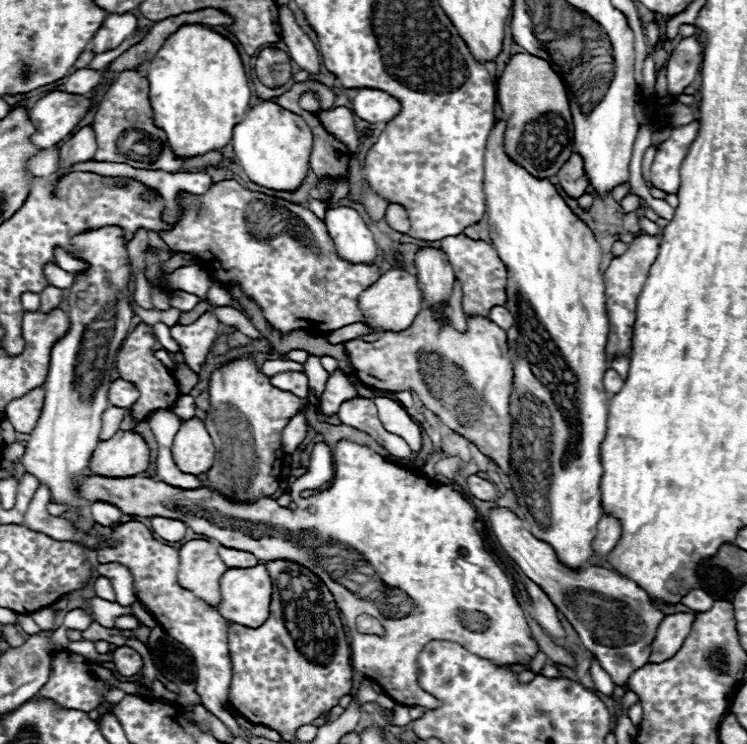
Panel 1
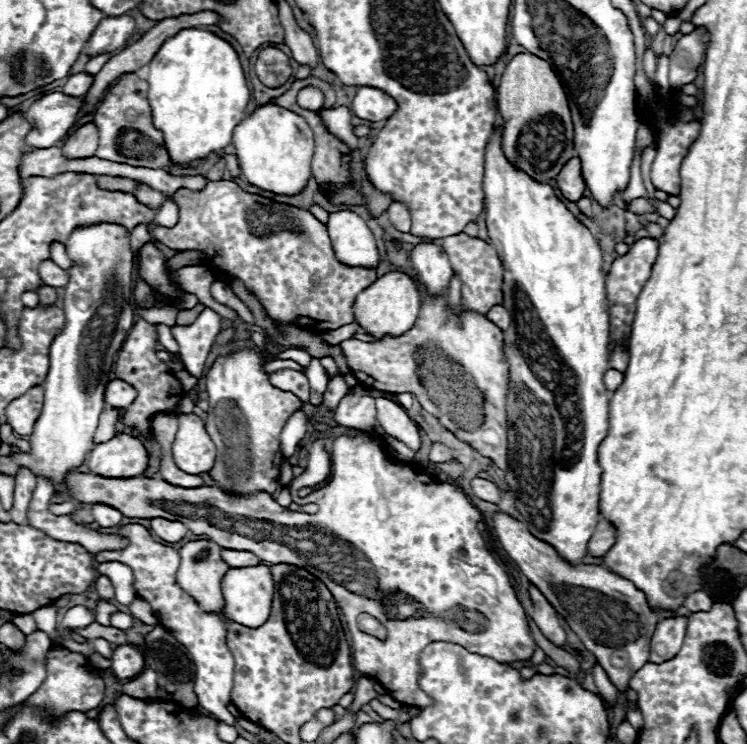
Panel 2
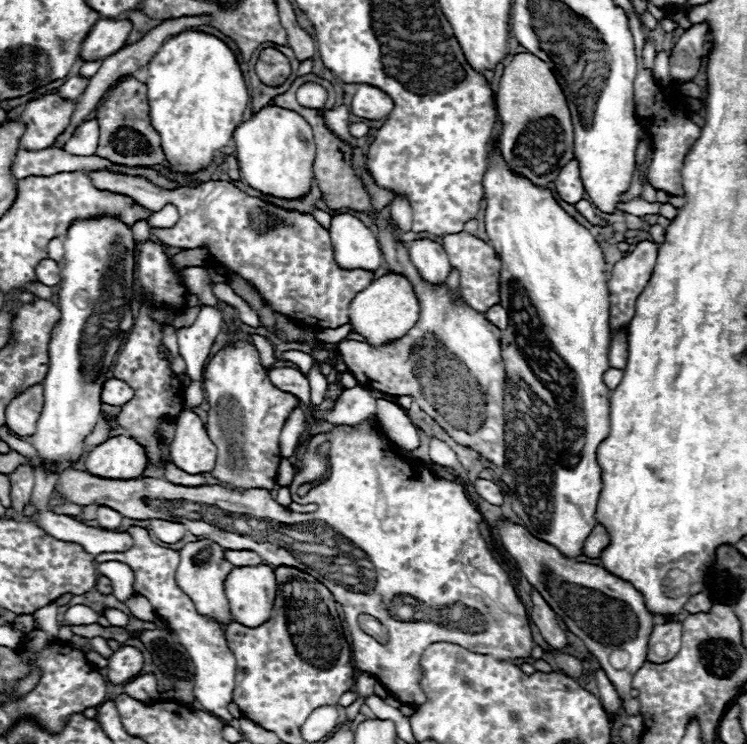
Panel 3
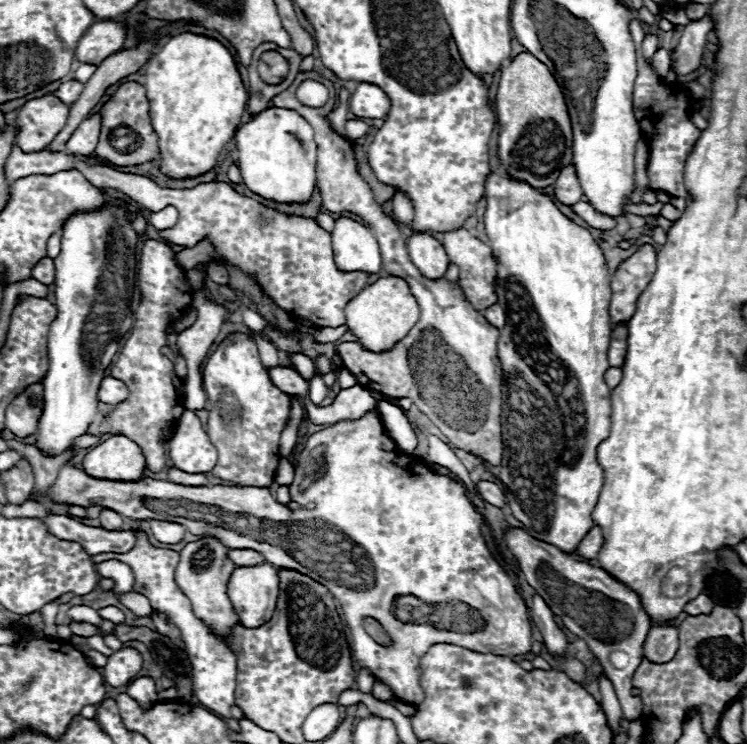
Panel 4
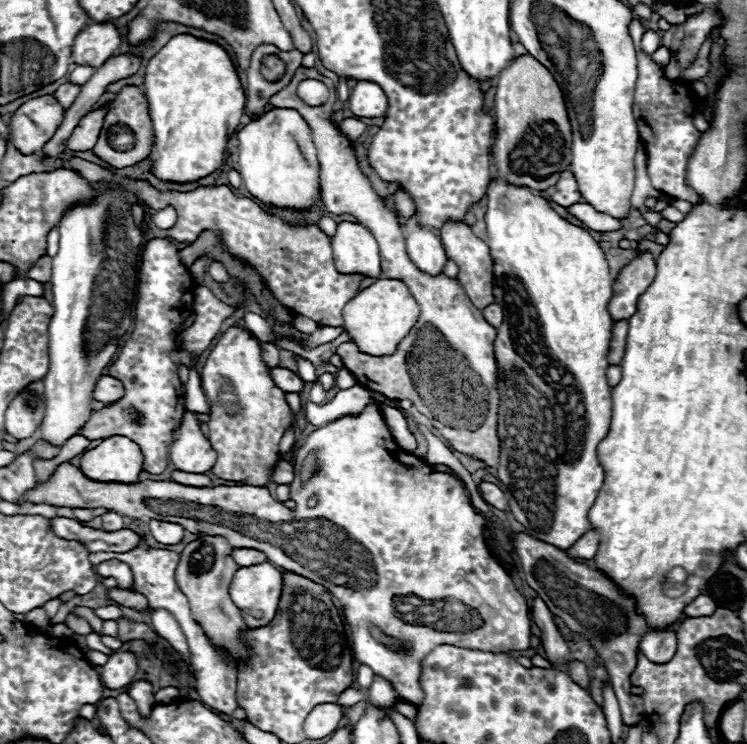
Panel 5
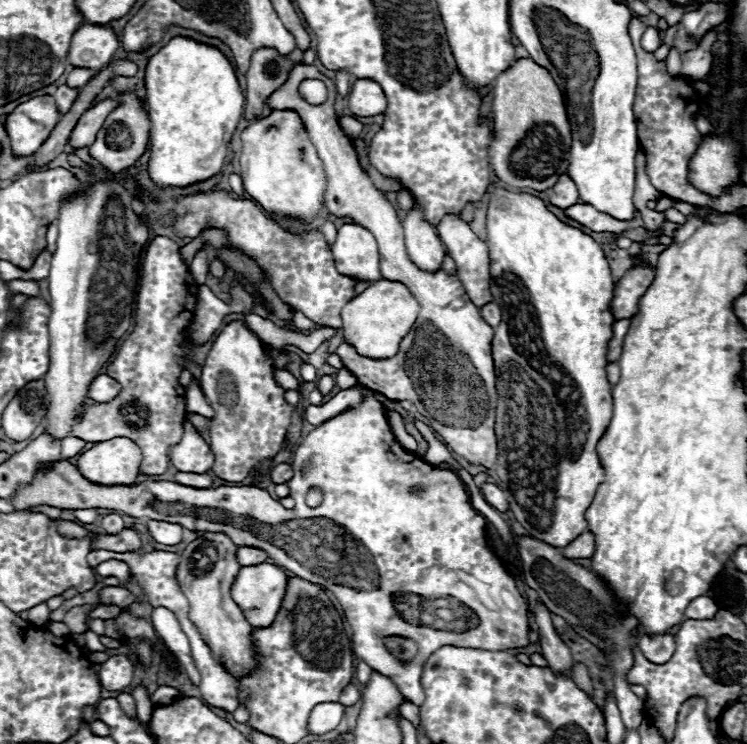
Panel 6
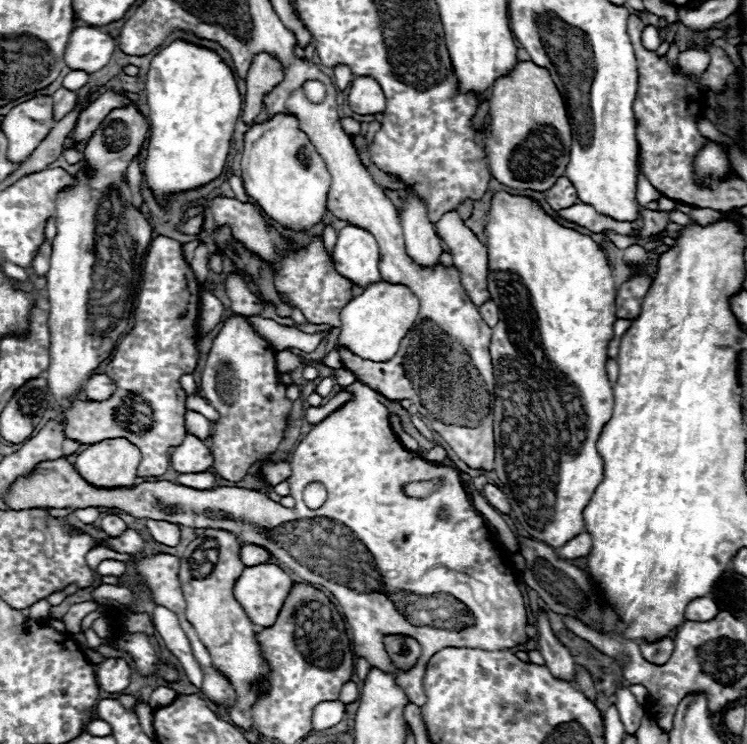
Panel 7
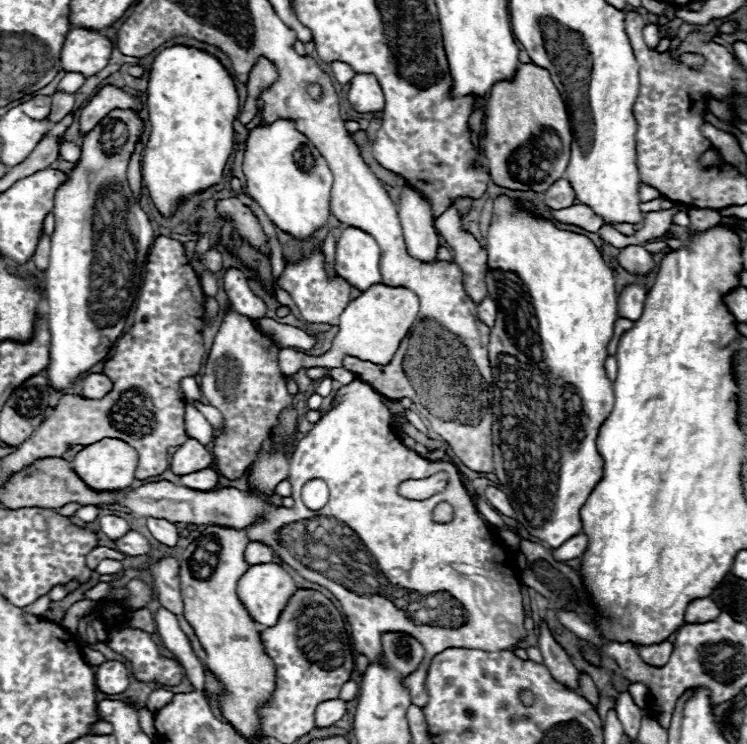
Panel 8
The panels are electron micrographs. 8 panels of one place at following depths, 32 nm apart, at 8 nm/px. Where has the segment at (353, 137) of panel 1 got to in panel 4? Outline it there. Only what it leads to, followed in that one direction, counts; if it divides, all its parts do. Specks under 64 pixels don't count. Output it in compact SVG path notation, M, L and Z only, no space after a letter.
M342 104L340 108L336 108L336 110L332 110L332 112L328 114L328 120L330 120L332 128L336 128L336 132L340 132L342 136L344 136L344 122L348 120L348 118L346 118L346 112L348 112L348 106Z

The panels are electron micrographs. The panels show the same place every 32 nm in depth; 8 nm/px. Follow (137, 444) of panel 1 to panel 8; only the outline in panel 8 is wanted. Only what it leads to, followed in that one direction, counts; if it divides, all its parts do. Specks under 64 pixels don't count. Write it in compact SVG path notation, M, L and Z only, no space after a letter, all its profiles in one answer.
M104 438L100 442L84 446L74 456L70 466L88 488L92 488L96 492L118 492L118 490L126 490L126 488L132 486L134 472L136 472L136 466L138 466L138 454L136 454L134 448L124 444L122 440Z

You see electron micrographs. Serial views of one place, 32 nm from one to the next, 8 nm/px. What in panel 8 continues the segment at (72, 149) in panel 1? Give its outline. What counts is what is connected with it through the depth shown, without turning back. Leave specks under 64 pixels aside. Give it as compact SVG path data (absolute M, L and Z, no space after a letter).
M106 84L100 86L98 92L92 96L92 100L88 100L88 104L82 108L80 114L80 134L92 130L110 110L134 110L136 114L142 112L142 98L128 94L126 90Z

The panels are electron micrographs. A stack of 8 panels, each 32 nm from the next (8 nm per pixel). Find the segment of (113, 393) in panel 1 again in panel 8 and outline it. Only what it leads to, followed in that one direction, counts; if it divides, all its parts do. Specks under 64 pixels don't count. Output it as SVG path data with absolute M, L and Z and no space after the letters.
M92 372L82 380L82 396L86 398L100 398L110 390L112 390L112 382L104 374Z

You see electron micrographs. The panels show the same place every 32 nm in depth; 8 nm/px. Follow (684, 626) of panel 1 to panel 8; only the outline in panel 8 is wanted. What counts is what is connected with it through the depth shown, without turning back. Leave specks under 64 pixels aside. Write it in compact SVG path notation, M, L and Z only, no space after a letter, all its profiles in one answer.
M662 642L662 644L652 644L652 646L642 646L638 650L640 658L644 664L648 666L654 666L654 668L662 668L668 660L670 660L670 654L672 654L672 642Z

